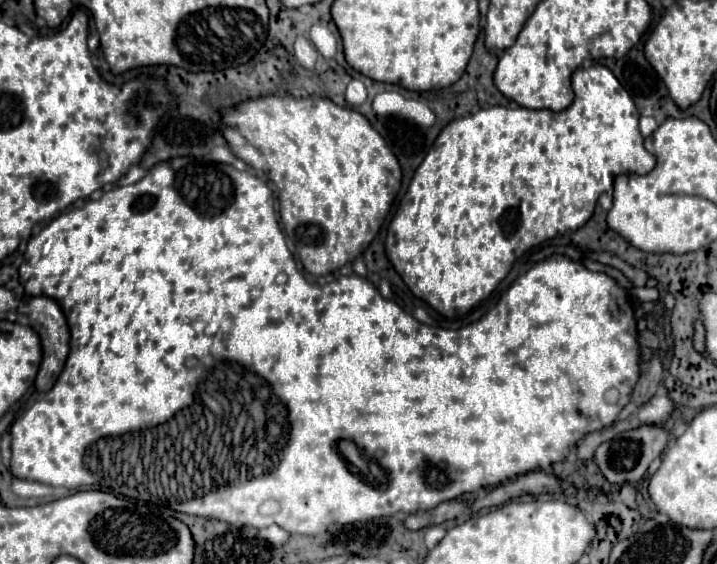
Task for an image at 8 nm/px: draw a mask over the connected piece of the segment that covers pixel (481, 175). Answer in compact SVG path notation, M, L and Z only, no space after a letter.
M591 65L589 69L577 69L571 77L571 87L573 87L575 99L567 109L563 109L559 113L549 111L549 109L533 111L533 109L521 106L514 106L513 108L498 105L491 107L491 109L483 109L475 115L447 123L443 127L443 131L439 133L439 137L435 139L435 143L429 149L423 163L417 167L417 171L409 183L409 191L399 201L399 207L389 223L385 249L387 249L387 257L393 263L395 271L403 277L403 281L413 291L413 295L427 301L441 315L445 315L445 317L467 315L479 301L487 299L493 293L493 289L509 273L515 259L525 255L531 247L537 247L541 241L555 237L557 233L575 231L575 229L583 227L589 221L589 217L593 215L593 209L597 205L599 195L612 190L615 175L621 175L621 173L647 175L655 167L655 157L643 147L643 137L639 133L639 111L637 111L633 99L629 97L629 93L621 87L621 83L615 79L615 75L605 65Z

